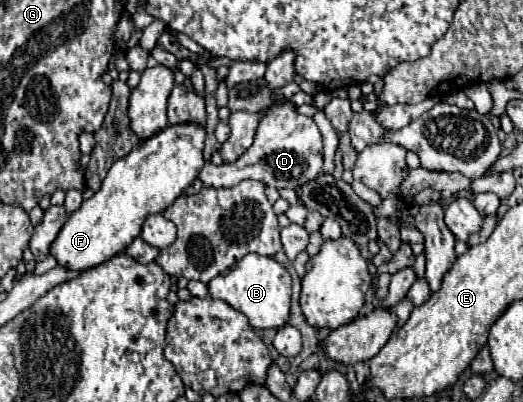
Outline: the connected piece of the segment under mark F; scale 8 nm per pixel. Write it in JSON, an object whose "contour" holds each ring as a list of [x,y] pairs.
{"contour":[[[196,122],[166,126],[142,140],[124,158],[112,164],[102,188],[90,200],[84,200],[80,210],[68,216],[50,254],[58,258],[58,264],[88,270],[126,250],[140,234],[146,216],[164,212],[198,178],[198,172],[204,166],[204,140],[206,128]]]}

